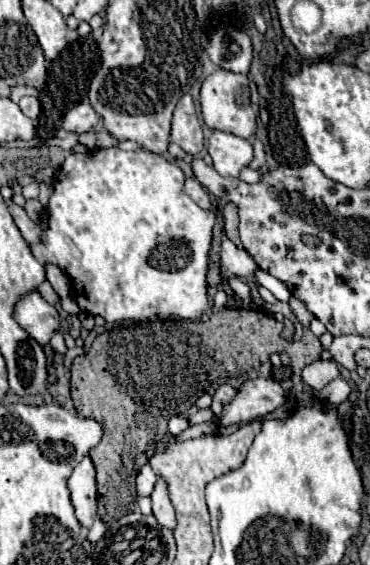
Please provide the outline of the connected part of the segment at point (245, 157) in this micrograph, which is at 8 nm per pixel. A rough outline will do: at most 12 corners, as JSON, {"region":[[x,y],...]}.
{"region":[[213,132],[207,144],[221,176],[237,176],[253,160],[249,140]]}

